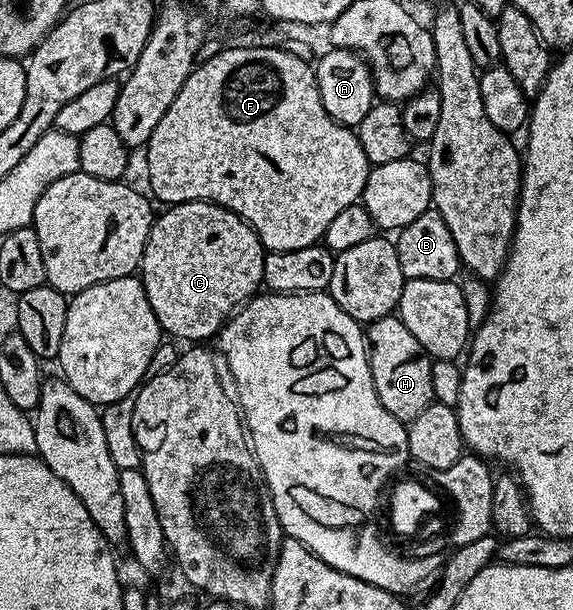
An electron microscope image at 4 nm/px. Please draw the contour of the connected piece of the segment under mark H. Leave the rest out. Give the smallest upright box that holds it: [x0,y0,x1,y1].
[365,314,435,425]

